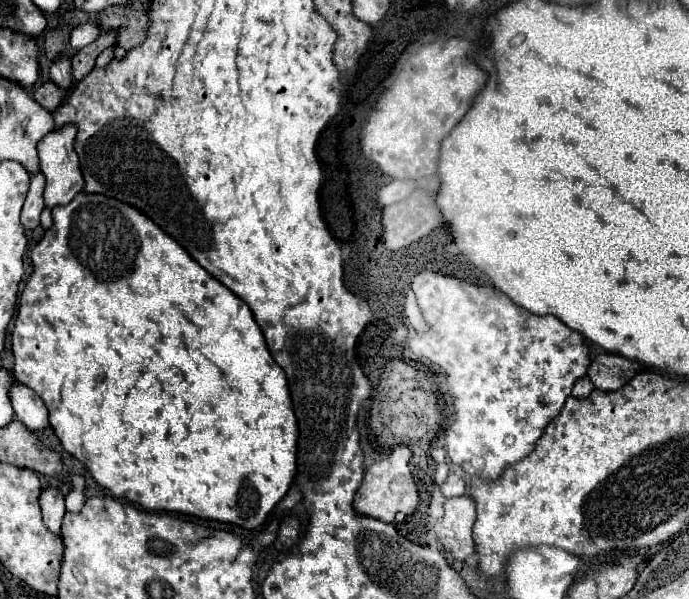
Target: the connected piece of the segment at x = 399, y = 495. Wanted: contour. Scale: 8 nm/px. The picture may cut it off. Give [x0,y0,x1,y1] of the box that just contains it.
[354,446,420,522]

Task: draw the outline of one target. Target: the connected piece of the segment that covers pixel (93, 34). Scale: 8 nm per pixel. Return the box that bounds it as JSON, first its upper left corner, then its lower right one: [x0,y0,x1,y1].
[70,22,100,50]

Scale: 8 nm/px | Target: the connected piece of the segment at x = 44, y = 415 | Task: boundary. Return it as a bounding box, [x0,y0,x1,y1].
[10,382,48,432]

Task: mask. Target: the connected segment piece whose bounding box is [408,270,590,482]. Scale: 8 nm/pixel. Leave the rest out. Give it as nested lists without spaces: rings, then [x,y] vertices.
[[[422,270],[412,280],[420,312],[428,322],[428,332],[408,340],[410,352],[446,374],[448,394],[452,396],[454,422],[444,434],[444,448],[450,460],[466,474],[494,482],[508,464],[526,458],[540,440],[546,424],[558,416],[576,380],[586,376],[590,348],[584,336],[570,330],[554,316],[536,316],[514,304],[494,286],[476,286],[452,276]]]

